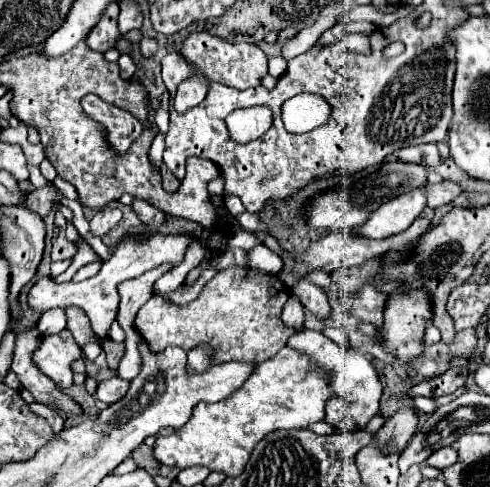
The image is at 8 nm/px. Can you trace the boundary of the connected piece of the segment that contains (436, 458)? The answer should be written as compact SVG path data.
M442 447L442 449L434 451L434 453L426 459L426 463L428 463L430 467L436 467L436 469L446 469L446 467L454 465L456 459L458 459L458 455L456 455L456 449L454 449L454 447Z

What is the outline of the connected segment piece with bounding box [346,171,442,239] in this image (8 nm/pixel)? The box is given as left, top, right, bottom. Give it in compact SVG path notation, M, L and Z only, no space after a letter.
M428 171L428 181L424 187L412 189L410 193L402 193L394 197L394 201L380 205L364 225L360 225L358 229L346 229L346 233L358 233L372 239L384 239L384 237L406 231L412 225L412 221L420 217L420 213L424 211L428 187L438 183L440 179L442 177L438 173Z

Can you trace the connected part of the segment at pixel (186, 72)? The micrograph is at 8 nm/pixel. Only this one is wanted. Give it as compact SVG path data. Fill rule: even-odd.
M168 53L162 59L162 79L166 89L170 91L170 103L174 101L176 95L176 87L186 81L186 77L190 77L190 73L194 73L194 69L190 69L190 65L186 65L186 61L182 61L180 53Z

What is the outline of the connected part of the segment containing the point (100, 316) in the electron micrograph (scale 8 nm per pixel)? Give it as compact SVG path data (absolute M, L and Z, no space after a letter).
M146 231L146 233L138 233L138 235L124 235L124 239L118 243L114 255L110 261L104 261L102 263L102 269L98 275L86 279L86 281L80 281L80 283L74 283L74 281L68 281L68 283L56 283L54 277L40 277L32 287L30 287L30 293L28 293L28 305L32 311L36 313L46 313L48 309L54 309L54 307L70 307L70 305L78 305L80 309L86 311L86 315L90 317L92 321L92 329L102 337L102 339L108 339L108 329L112 325L112 321L116 319L116 313L118 313L118 291L116 291L116 285L126 281L126 279L132 279L132 277L138 277L162 263L170 263L170 265L180 265L184 261L184 255L186 255L186 249L190 247L190 243L194 243L196 239L192 235L186 235L186 233L160 233L160 231Z

